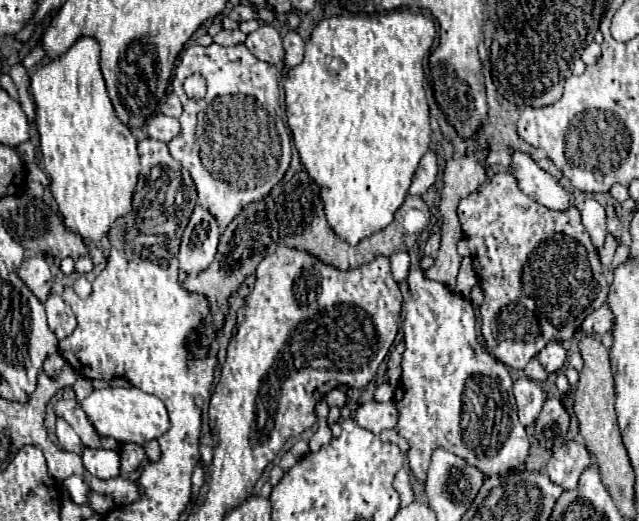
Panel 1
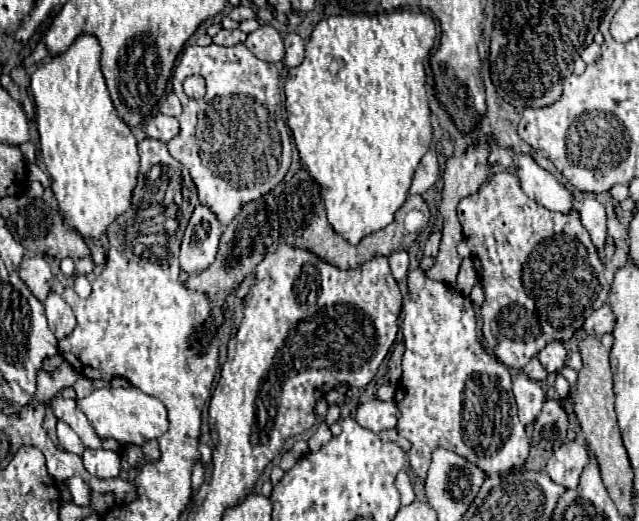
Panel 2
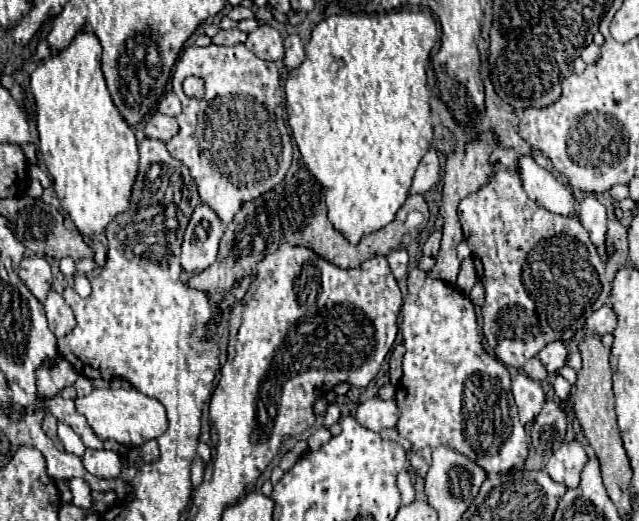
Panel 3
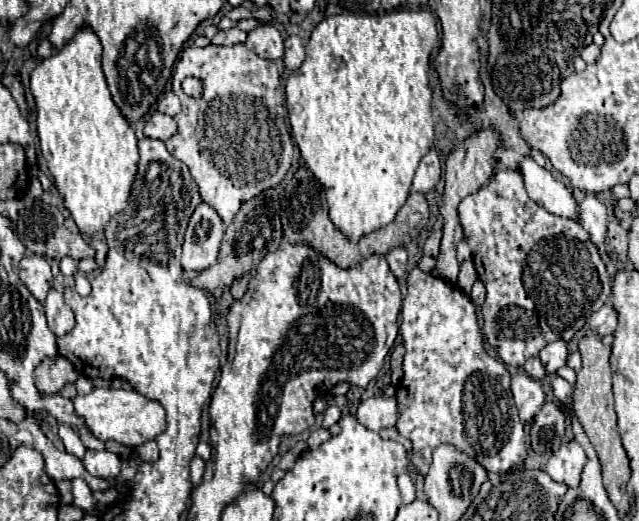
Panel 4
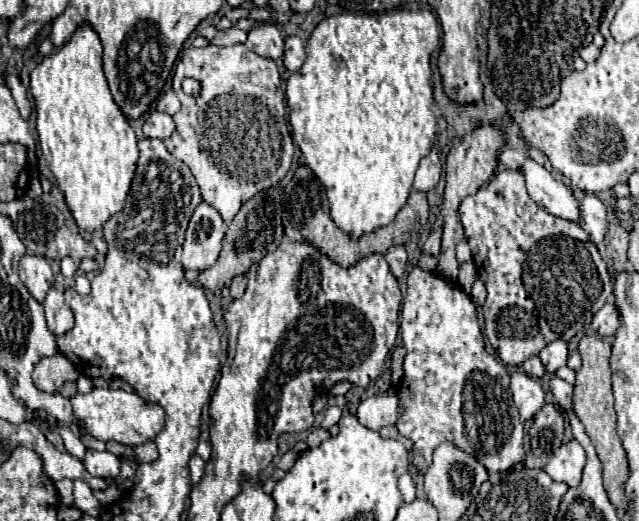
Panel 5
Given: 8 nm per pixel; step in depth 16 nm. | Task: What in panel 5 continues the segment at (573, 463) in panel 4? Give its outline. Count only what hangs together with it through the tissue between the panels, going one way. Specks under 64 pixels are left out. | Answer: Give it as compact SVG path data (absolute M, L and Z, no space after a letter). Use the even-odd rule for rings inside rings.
M570 440L562 444L558 452L554 452L554 456L546 464L546 472L552 476L554 482L564 482L576 488L580 484L584 464L586 464L584 448L576 440Z

